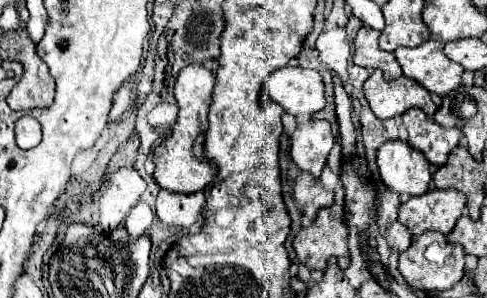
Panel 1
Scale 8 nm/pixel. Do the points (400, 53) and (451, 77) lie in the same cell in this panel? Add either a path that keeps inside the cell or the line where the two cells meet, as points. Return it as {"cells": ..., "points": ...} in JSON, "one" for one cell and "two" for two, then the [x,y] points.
{"cells":"one","points":[[412,67],[433,68]]}

